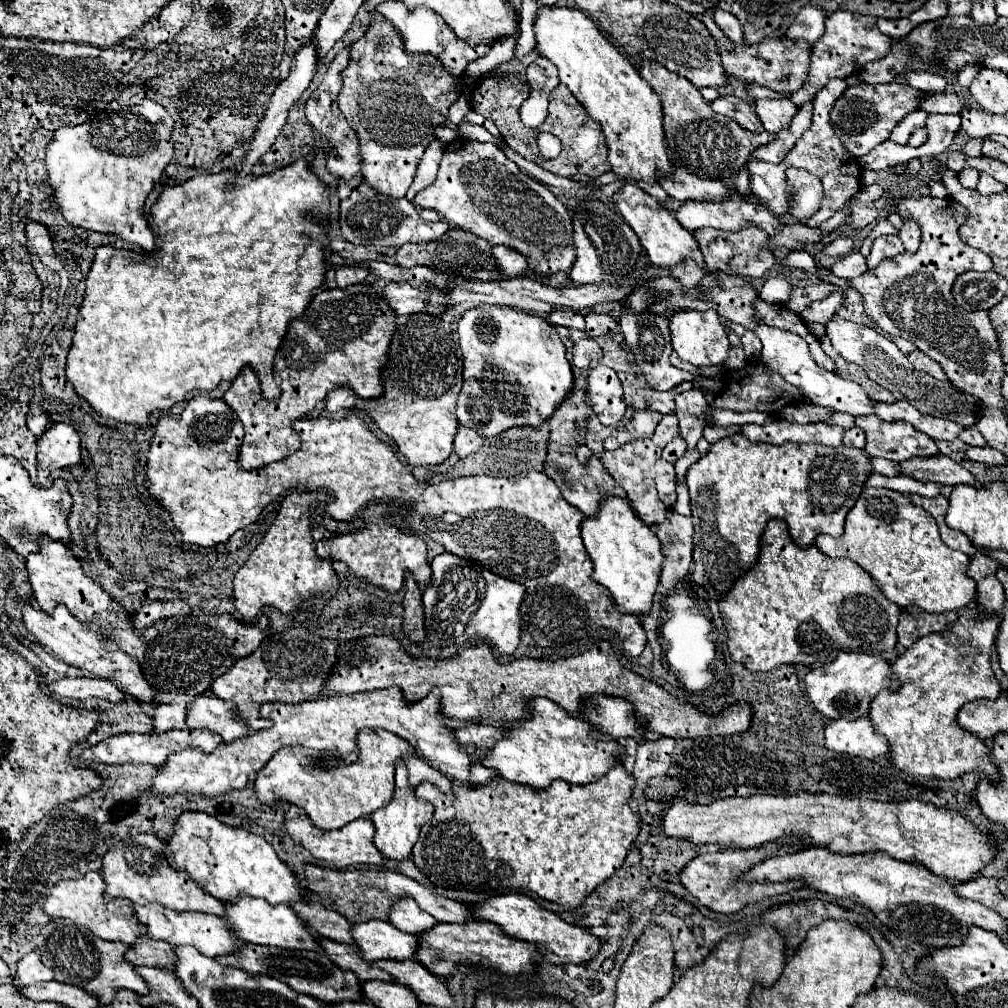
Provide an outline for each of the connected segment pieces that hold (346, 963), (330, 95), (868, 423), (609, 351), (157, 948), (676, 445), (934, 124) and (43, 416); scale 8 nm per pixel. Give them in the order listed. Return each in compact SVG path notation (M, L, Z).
M319 938L323 950L327 952L327 956L341 964L341 968L345 970L353 970L357 972L357 976L361 976L361 980L381 980L381 982L393 982L393 976L389 976L387 972L383 972L377 966L367 966L367 960L359 954L359 948L355 944L341 944L335 940L327 940L327 938Z
M349 48L337 52L337 56L333 58L323 82L319 84L319 88L309 96L309 100L305 102L305 116L309 120L309 124L321 132L333 146L331 146L331 152L327 156L327 170L337 176L337 178L343 178L343 180L353 180L355 176L361 174L361 156L359 156L359 140L357 140L357 134L349 128L343 112L337 108L337 92L341 90L341 78L339 78L339 72L345 68L345 60L349 60Z
M875 414L857 416L855 424L865 432L869 456L905 462L911 458L931 458L939 454L937 444L927 434L907 422L883 422Z
M615 334L615 336L597 336L595 342L597 342L597 344L601 346L601 350L603 350L603 364L609 366L609 368L613 368L613 370L617 372L619 380L623 382L625 400L627 400L627 412L625 412L625 418L621 420L621 424L627 424L627 420L631 418L633 410L657 410L657 412L661 412L661 414L671 414L671 412L675 412L675 400L673 400L673 398L675 398L679 392L693 388L693 382L683 382L683 384L679 384L679 386L673 388L673 390L655 392L655 390L651 390L649 384L645 382L645 376L643 376L643 372L639 370L639 366L635 364L635 358L633 358L631 350L627 348L627 344L625 344L625 340L623 340L621 334Z
M143 926L141 940L131 946L131 950L125 954L125 958L135 966L159 966L159 968L167 968L167 970L173 970L173 964L177 964L173 946L165 940L149 938L145 926Z
M675 438L671 444L667 444L667 448L663 450L661 458L667 460L667 462L671 462L671 464L675 464L685 454L685 450L687 450L687 446L685 446L683 438Z
M929 114L927 118L927 142L917 148L921 156L937 156L945 152L947 138L955 138L957 114Z
M29 404L29 412L27 412L27 428L29 428L35 436L41 436L41 434L45 432L47 422L49 422L47 412L45 412L39 404Z

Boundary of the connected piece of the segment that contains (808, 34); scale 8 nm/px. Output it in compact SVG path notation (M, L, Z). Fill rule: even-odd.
M807 4L805 8L801 8L801 12L797 14L795 22L789 26L785 38L787 40L805 40L809 46L813 46L821 36L823 36L823 30L825 30L825 12L819 10L817 6L811 6Z

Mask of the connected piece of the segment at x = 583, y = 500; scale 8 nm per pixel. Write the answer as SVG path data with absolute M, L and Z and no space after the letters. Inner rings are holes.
M573 368L573 374L577 382L573 396L567 402L563 402L561 408L557 408L557 412L549 420L551 436L549 436L549 448L547 448L543 472L557 484L557 488L561 490L561 494L569 504L579 508L587 518L593 518L597 516L605 498L625 498L627 504L631 504L631 500L625 496L625 490L609 476L609 472L605 472L605 466L601 464L601 452L605 452L603 448L605 436L597 436L597 432L602 430L602 424L595 412L589 408L589 402L585 400L585 392L581 390L587 388L589 370ZM579 442L593 442L593 458L585 466L581 466L575 458L575 450L579 448Z

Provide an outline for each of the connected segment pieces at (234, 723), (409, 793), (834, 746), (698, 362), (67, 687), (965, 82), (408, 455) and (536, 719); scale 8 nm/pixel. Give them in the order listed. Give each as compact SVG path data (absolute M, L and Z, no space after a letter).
M199 696L193 702L187 712L187 728L205 728L219 734L221 744L231 744L251 732L229 702L213 696Z
M399 760L395 764L395 794L393 794L393 800L387 806L375 810L369 816L373 826L375 826L375 846L377 846L377 850L385 858L391 858L391 860L409 858L411 848L417 842L423 824L427 824L431 820L431 816L433 816L433 806L429 802L425 802L425 800L415 798L413 788L409 788L409 784L407 784L407 768Z
M867 716L853 722L829 722L825 726L825 748L859 758L877 758L889 750L887 740L873 732L873 724Z
M681 310L675 312L669 320L673 350L679 354L683 362L693 366L721 366L729 358L729 340L725 328L719 324L719 316L713 310L697 312L697 310Z
M61 678L51 684L47 684L49 692L65 696L65 698L75 698L75 700L89 700L89 698L105 698L109 702L121 702L123 692L111 684L109 680L101 678Z
M973 64L965 66L965 68L959 72L959 80L957 80L957 82L959 82L961 90L967 90L967 88L969 88L969 84L971 84L971 82L973 82L973 78L977 76L977 72L979 72L979 70L977 70Z
M417 312L413 316L405 316L405 322L399 322L399 326L393 334L393 342L389 346L387 360L381 366L383 394L375 400L361 400L351 392L351 388L337 388L327 394L325 412L363 410L369 416L369 420L383 434L387 434L389 438L395 440L399 452L405 456L405 460L411 466L441 464L453 452L453 438L457 432L455 404L457 404L457 396L459 396L459 390L463 384L461 370L463 370L463 358L461 358L461 350L457 344L457 332L451 328L451 324L439 316L429 316L429 314Z
M549 698L533 700L533 718L513 724L503 724L509 728L507 738L493 746L493 752L481 760L485 766L495 768L505 780L527 784L537 790L547 788L555 778L561 778L569 784L591 784L597 782L615 762L623 762L623 746L603 734L597 728L591 728L579 716L565 712L559 704L553 704Z

